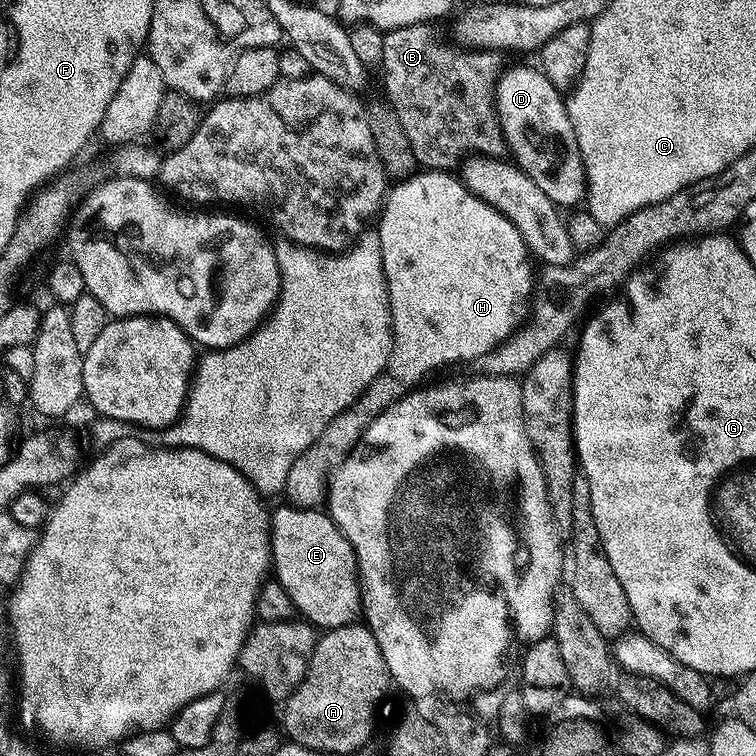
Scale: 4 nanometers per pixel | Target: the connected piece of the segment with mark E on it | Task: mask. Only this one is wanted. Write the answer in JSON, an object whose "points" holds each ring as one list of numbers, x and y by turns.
{"points":[[287,506,271,513,272,517,272,563,274,578,286,586,286,594,294,601,297,613,307,623,320,630,341,628,357,623,362,612,362,589,360,573,356,571,356,555,350,542,342,534,327,511,316,508]]}

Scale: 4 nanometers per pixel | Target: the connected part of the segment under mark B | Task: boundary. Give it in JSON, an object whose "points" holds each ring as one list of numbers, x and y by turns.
{"points":[[415,24,414,26,402,26,395,28,389,32,384,32,384,41,382,42,382,60,379,67,384,70,384,92,388,95,388,104,391,115,398,118,398,122,402,126,402,130,406,130,406,139,410,141,410,150,414,150,414,158,417,165,424,170,452,170,461,163,462,157,465,155,464,148,472,148,473,153,483,156,503,157,506,152,504,135,500,129,500,120,496,116,496,103,494,101,494,91,496,89,496,81,502,70,502,63,495,51,492,50,465,50,460,46,451,46,442,44,438,37,431,32,428,24]]}

